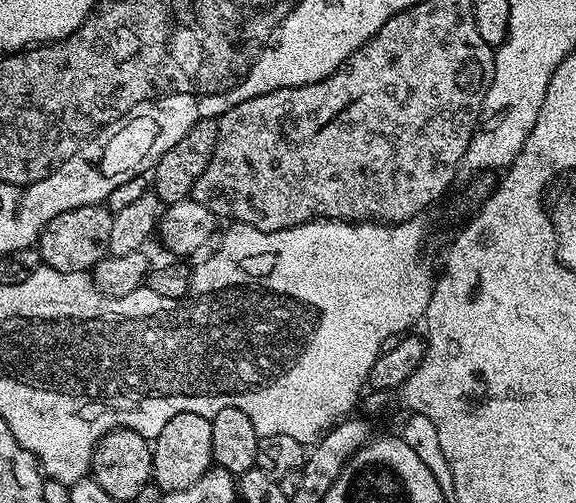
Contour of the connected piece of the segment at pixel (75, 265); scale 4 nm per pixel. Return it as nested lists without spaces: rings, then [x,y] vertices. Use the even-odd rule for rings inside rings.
[[[102,203],[76,207],[72,211],[56,215],[56,219],[49,221],[42,229],[36,242],[43,266],[65,273],[85,273],[93,270],[94,265],[109,254],[108,238],[112,232],[113,218],[114,214]]]

